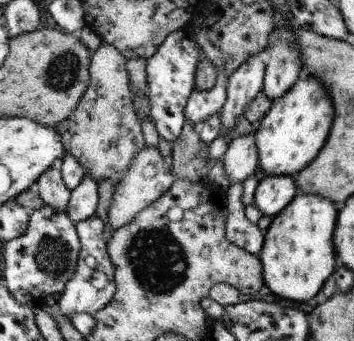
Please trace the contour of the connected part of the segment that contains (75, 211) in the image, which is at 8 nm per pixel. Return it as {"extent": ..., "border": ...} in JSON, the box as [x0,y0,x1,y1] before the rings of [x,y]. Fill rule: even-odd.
{"extent":[67,174,99,225],"border":[[[86,174],[85,178],[70,194],[67,216],[77,225],[95,215],[99,201],[98,183]]]}

